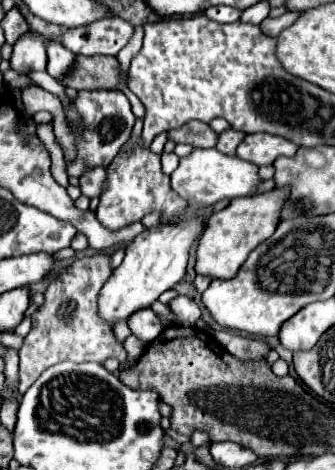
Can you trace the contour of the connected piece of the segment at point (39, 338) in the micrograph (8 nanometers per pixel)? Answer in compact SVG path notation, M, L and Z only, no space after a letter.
M94 254L76 258L72 266L58 272L58 276L48 284L44 304L32 314L32 330L20 348L20 392L26 392L46 368L64 360L104 362L106 358L118 358L120 364L126 362L122 342L116 340L112 326L98 316L98 292L110 274L110 256Z

